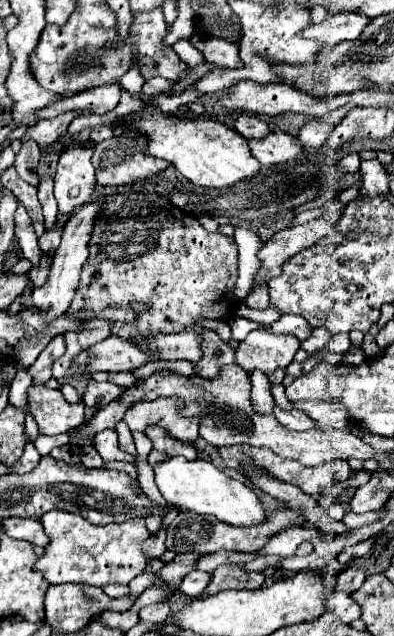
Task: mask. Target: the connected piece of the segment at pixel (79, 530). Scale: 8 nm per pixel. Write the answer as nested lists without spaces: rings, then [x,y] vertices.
[[[51,510],[41,518],[41,524],[51,542],[45,548],[45,554],[37,560],[35,570],[39,570],[49,584],[83,582],[91,586],[129,586],[129,582],[135,576],[143,574],[147,564],[151,562],[151,558],[143,552],[143,542],[151,536],[145,526],[145,518],[133,518],[121,524],[95,526],[83,520],[83,516],[79,514]]]

